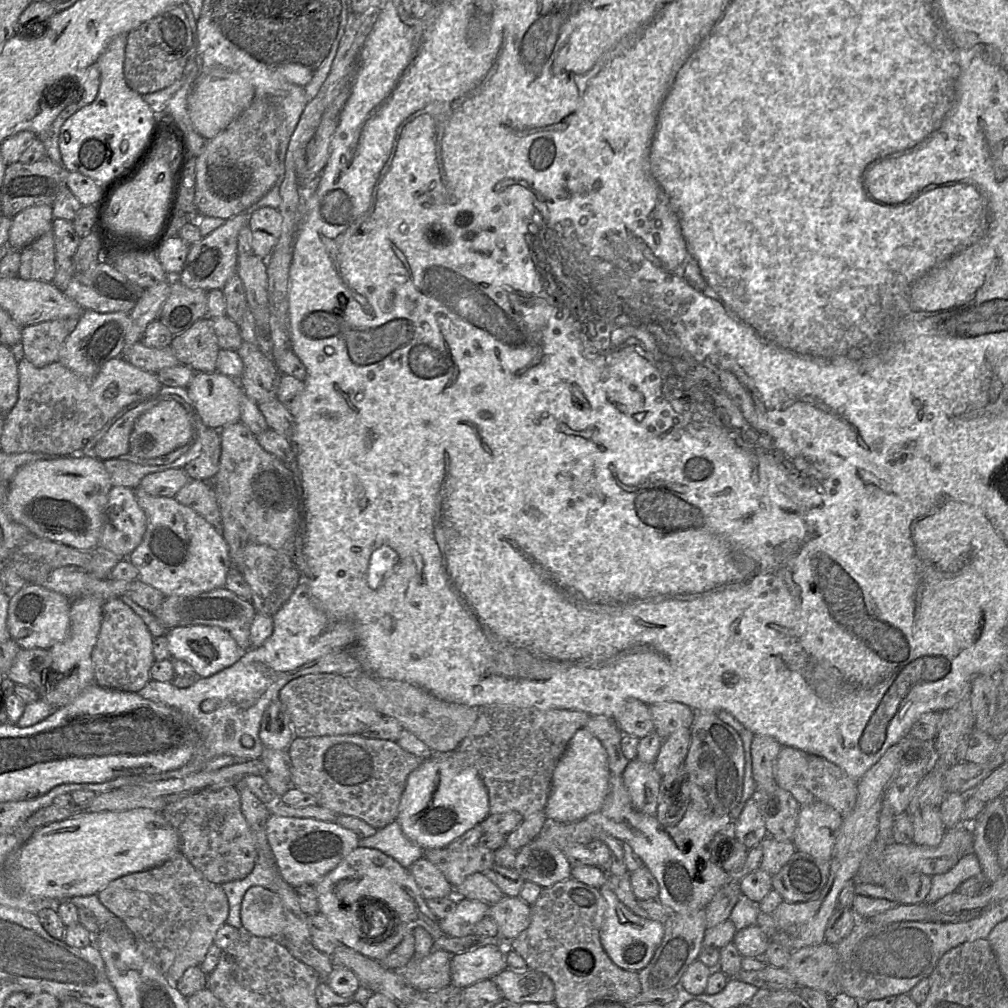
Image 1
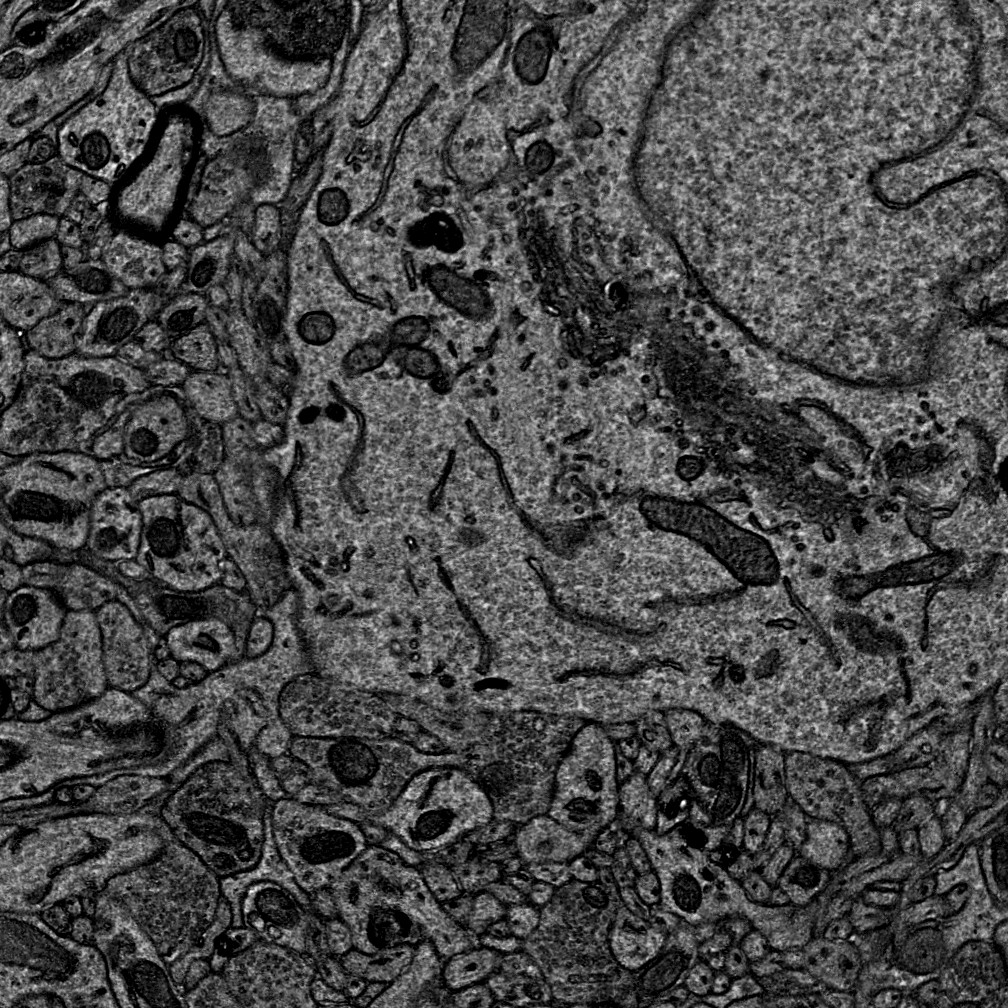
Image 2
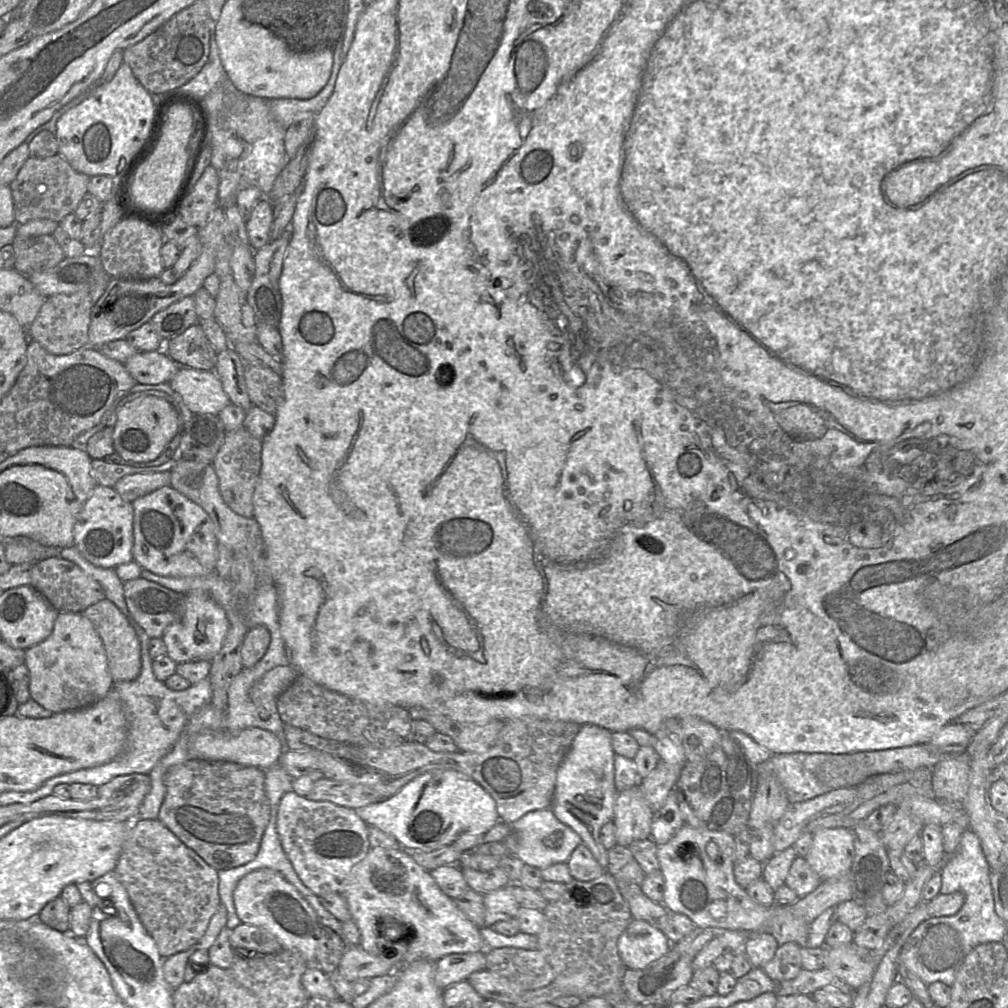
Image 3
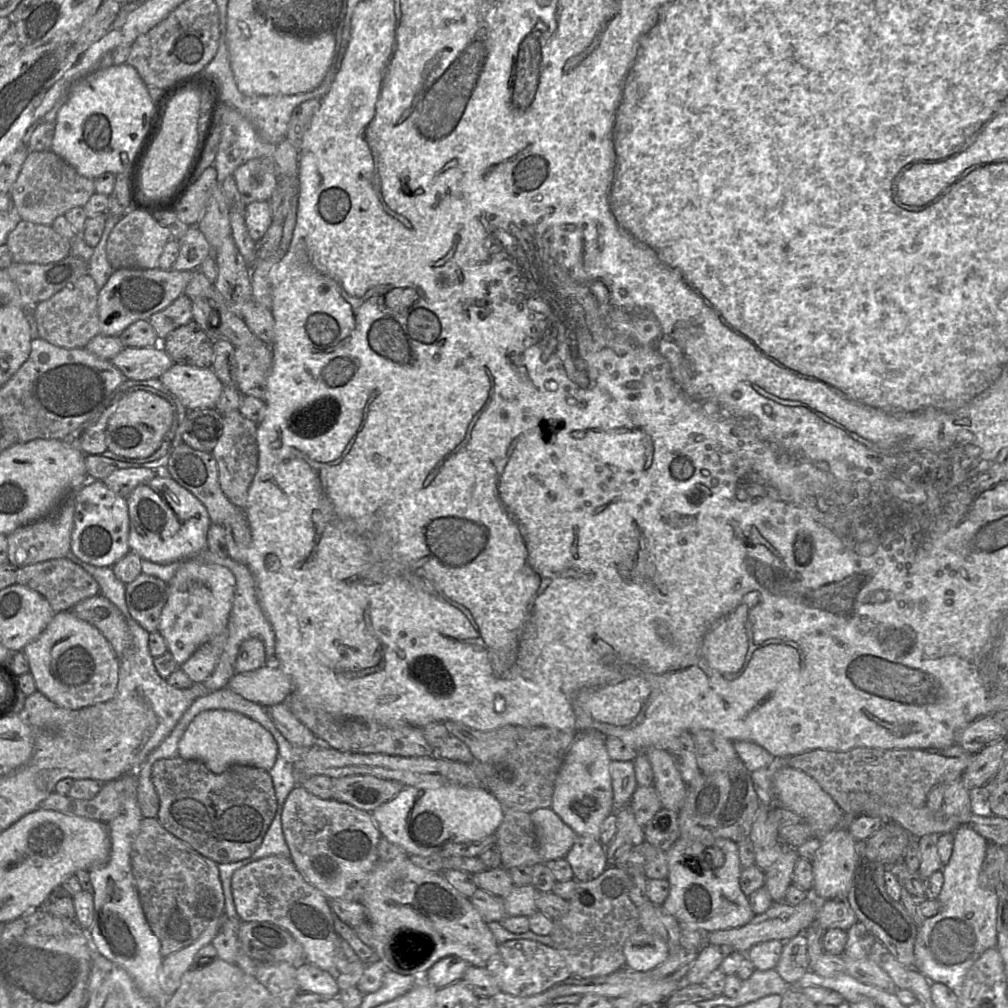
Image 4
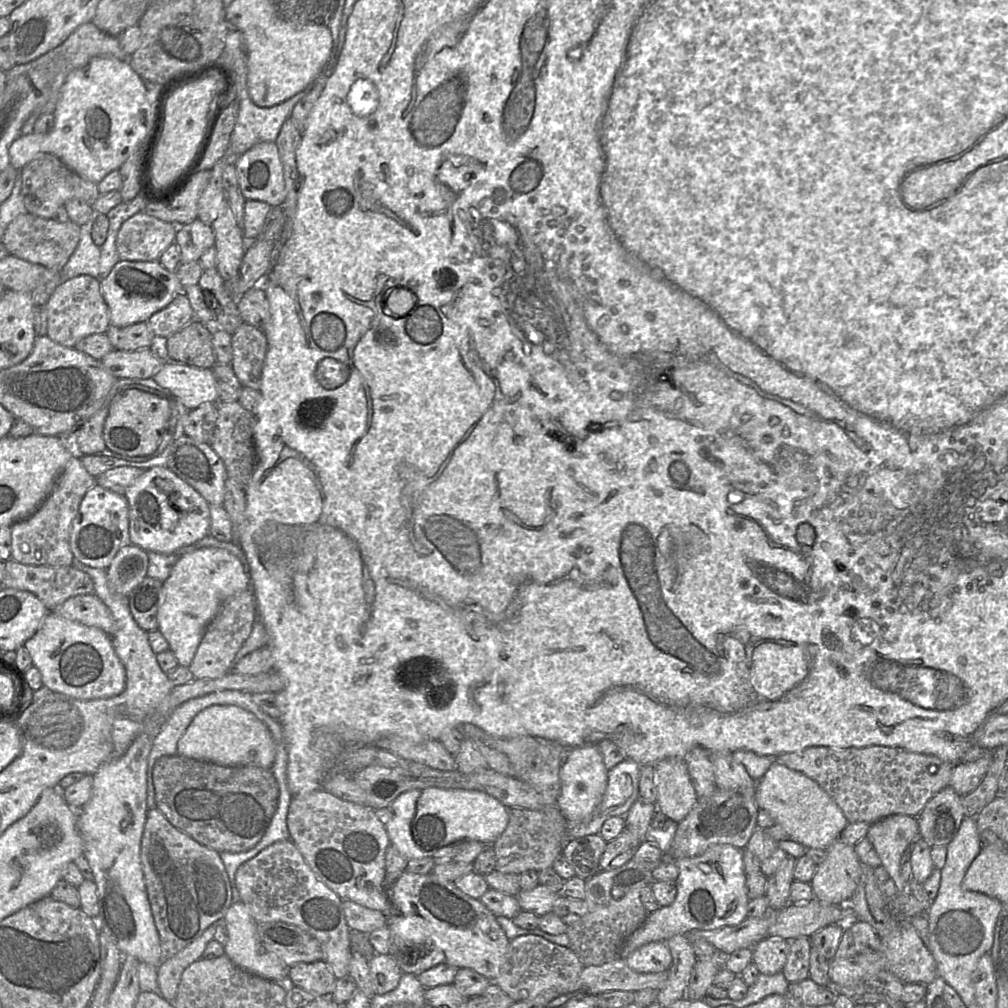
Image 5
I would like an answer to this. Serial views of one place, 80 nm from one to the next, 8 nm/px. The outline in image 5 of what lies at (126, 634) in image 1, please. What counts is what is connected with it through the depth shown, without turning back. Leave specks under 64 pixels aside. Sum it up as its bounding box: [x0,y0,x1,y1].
[50,594,115,636]

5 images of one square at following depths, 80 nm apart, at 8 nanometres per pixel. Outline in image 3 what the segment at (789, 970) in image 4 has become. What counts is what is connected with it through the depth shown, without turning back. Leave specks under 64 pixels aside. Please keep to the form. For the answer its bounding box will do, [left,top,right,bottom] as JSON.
[763,942,802,982]

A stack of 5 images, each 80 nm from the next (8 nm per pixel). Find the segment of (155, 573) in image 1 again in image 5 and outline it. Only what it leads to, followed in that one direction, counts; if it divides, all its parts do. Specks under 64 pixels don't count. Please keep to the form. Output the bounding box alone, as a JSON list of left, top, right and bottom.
[124,465,210,554]

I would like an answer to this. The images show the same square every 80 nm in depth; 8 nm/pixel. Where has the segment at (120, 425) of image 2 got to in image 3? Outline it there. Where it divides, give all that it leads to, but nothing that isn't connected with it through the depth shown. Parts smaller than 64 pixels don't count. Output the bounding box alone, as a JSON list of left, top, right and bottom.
[86,398,121,459]

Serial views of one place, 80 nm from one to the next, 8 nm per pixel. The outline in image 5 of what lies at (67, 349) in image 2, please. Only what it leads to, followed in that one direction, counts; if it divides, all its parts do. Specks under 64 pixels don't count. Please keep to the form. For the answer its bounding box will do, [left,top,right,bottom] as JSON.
[46,275,110,348]

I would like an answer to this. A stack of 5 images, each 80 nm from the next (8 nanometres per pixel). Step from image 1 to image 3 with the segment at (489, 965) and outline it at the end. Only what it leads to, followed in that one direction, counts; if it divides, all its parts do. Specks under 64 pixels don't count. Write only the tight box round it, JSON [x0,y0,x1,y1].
[434,950,486,989]

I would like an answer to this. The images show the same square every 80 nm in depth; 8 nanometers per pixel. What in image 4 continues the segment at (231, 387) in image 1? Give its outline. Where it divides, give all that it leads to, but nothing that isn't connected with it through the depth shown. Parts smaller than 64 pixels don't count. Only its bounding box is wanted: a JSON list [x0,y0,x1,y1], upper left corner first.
[159,363,223,410]

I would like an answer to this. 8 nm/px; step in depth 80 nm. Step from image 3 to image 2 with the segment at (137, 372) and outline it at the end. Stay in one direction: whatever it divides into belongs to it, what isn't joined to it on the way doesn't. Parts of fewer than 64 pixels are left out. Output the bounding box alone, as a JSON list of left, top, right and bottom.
[145,354,191,386]

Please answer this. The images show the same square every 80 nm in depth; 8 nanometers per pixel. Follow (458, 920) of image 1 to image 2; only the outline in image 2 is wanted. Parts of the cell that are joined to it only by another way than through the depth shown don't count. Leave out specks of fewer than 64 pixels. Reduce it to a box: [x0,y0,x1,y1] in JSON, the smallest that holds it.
[462,891,506,937]

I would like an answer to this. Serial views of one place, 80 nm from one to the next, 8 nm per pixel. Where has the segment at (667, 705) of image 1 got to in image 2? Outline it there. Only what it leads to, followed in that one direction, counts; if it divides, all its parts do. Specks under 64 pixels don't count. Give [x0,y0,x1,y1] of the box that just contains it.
[664,709,707,751]

